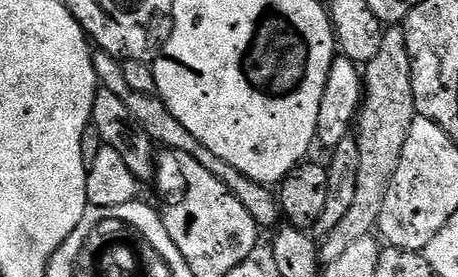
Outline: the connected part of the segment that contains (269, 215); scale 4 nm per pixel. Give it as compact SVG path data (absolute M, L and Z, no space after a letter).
M118 67L106 70L103 68L100 73L100 81L108 91L112 91L124 101L124 106L130 112L131 119L150 136L155 146L184 151L188 155L192 155L192 159L196 159L204 167L208 167L208 171L212 171L212 175L216 175L216 179L220 179L220 183L224 183L224 187L228 187L228 191L232 191L232 195L236 195L236 199L240 199L240 203L244 203L244 211L248 211L248 215L252 215L252 219L259 227L263 230L270 228L273 230L283 220L282 208L278 206L275 190L271 186L261 185L240 175L240 171L236 171L236 167L228 167L228 163L224 163L224 159L216 159L216 155L212 155L212 151L208 151L208 147L204 147L204 143L200 143L196 139L196 135L192 135L192 131L184 131L184 123L180 123L176 119L176 115L172 115L172 111L168 111L168 107L162 102L161 97L140 94L128 87L122 70Z

